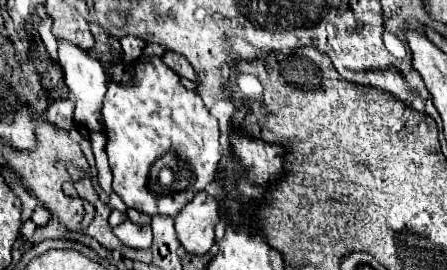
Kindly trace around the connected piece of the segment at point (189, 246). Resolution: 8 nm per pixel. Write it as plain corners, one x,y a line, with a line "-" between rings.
197,192
195,198
175,216
175,232
181,246
189,254
205,254
215,244
215,226
219,222
219,202
207,192

